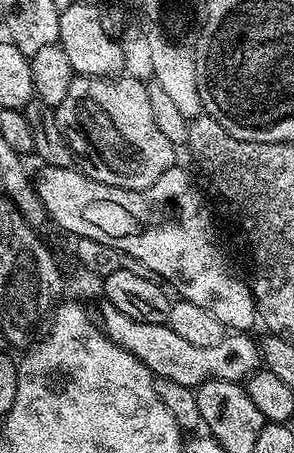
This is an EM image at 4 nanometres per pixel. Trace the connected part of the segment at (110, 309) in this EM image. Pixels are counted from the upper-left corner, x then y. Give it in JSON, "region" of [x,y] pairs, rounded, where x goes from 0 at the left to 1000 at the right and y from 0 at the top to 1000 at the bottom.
{"region":[[[354,667],[344,673],[337,704],[371,746],[435,777],[452,777],[534,832],[619,843],[619,852],[663,861],[718,839],[840,841],[888,810],[888,762],[874,753],[867,759],[844,737],[765,737],[755,755],[731,764],[660,764],[633,755],[633,746],[592,737],[568,715],[500,715],[415,693],[415,684],[381,671]]]}

